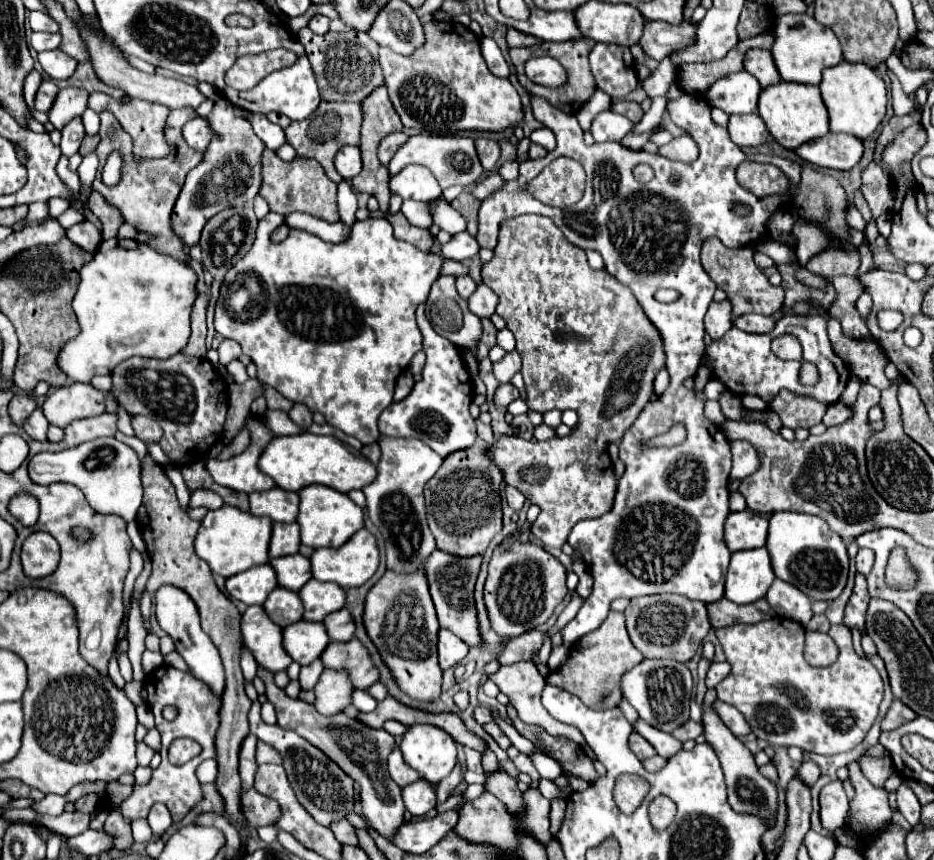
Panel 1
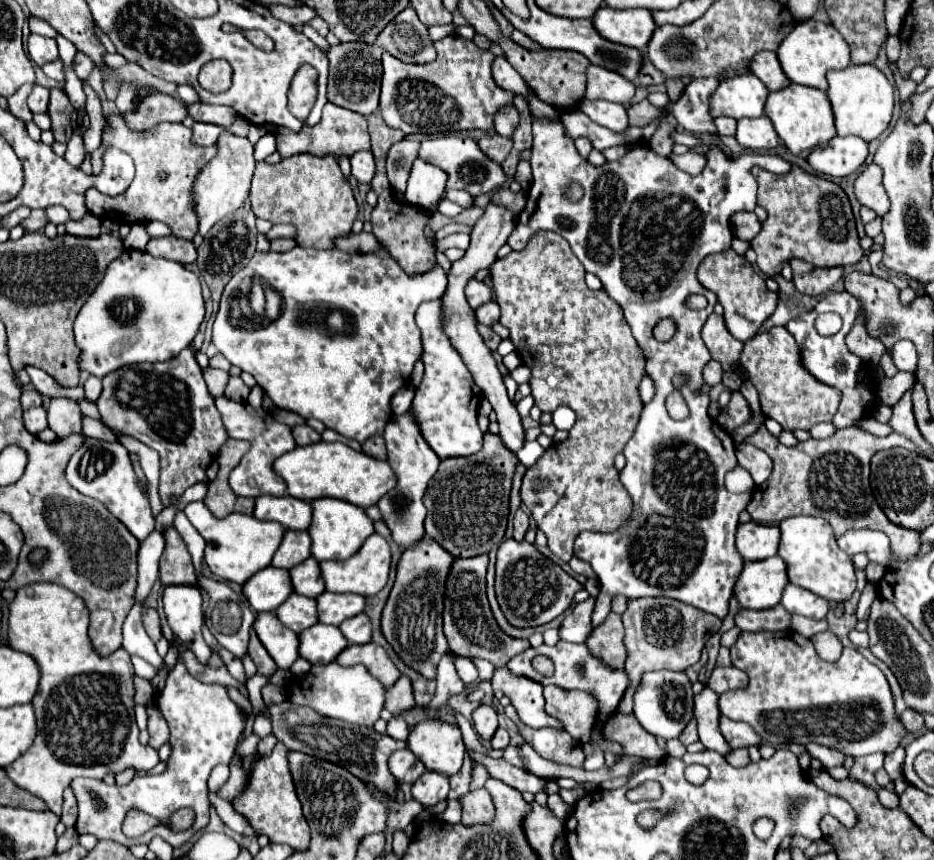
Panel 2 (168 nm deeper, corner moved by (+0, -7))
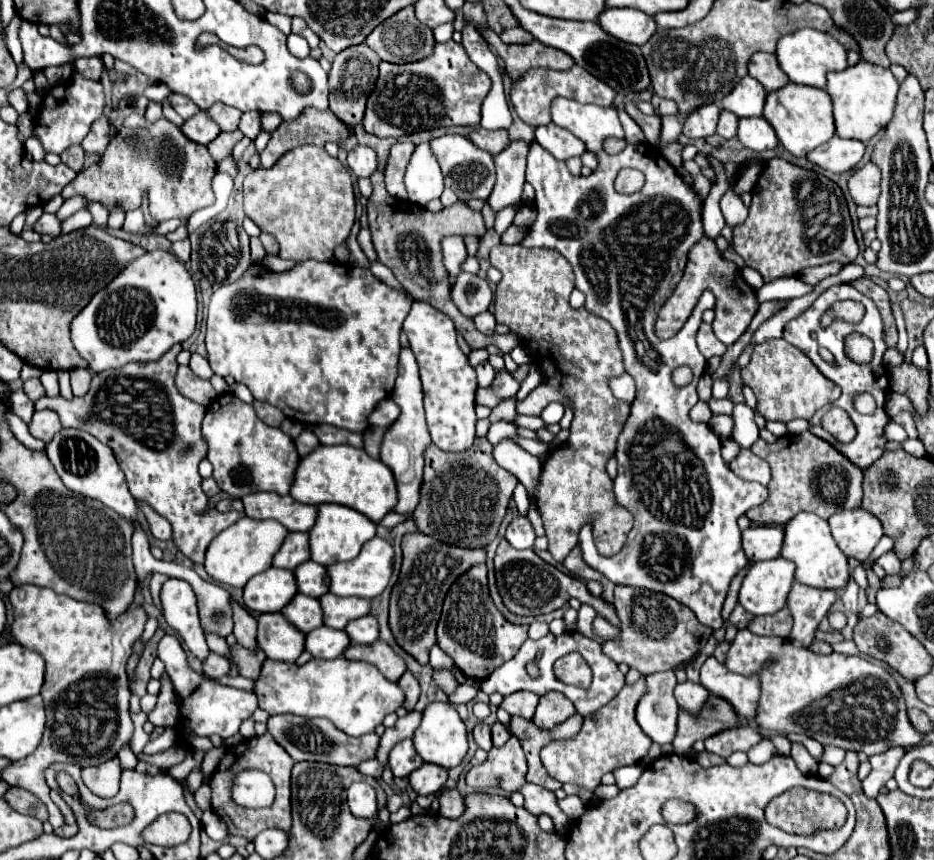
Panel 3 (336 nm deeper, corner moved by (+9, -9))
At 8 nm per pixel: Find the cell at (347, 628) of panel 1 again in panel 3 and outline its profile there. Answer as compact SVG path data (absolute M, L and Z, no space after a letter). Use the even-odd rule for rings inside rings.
M367 615L367 617L359 617L355 621L351 621L345 631L349 633L351 641L353 643L359 643L359 645L371 645L379 639L379 623L373 615Z

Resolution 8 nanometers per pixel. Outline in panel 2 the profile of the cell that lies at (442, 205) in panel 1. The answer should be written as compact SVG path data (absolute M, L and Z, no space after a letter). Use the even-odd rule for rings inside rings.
M452 233L444 239L438 241L438 249L444 251L448 247L460 247L460 249L468 249L468 241L470 241L470 235L468 233Z

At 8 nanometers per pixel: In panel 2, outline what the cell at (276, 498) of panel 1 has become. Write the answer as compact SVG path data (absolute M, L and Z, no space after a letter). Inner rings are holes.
M262 495L256 499L254 517L260 521L278 521L284 529L308 529L312 507L308 501L294 497Z

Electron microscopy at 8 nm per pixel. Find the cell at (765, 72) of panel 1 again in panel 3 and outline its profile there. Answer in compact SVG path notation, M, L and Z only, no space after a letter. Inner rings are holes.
M755 53L749 61L749 75L755 77L769 93L789 83L789 77L781 71L777 55L773 53Z

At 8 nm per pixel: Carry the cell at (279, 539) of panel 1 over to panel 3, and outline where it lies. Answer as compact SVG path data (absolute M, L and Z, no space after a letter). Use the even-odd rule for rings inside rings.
M289 533L283 541L281 549L273 557L273 567L295 571L301 563L311 559L309 549L309 535L307 533Z

